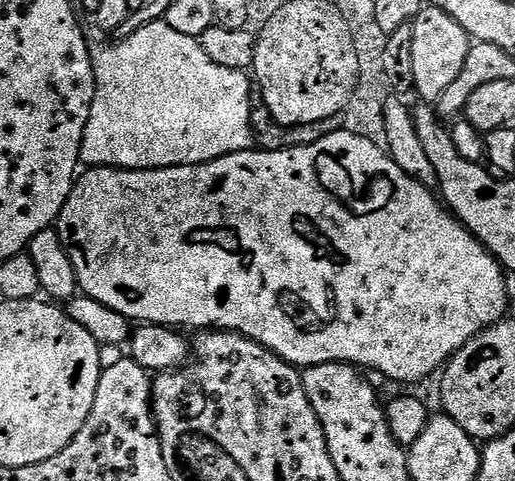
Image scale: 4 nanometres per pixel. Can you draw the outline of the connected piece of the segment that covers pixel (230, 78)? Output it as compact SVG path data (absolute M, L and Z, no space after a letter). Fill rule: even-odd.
M158 20L140 27L135 34L122 40L115 40L111 49L103 53L95 52L94 58L94 102L90 108L90 118L82 140L81 164L86 167L101 167L104 169L163 169L177 165L199 165L212 159L220 159L229 153L239 153L255 144L255 136L250 126L249 89L251 78L243 70L220 67L220 63L212 63L208 55L204 55L201 40L188 35L180 35L180 31L168 27L166 20Z

